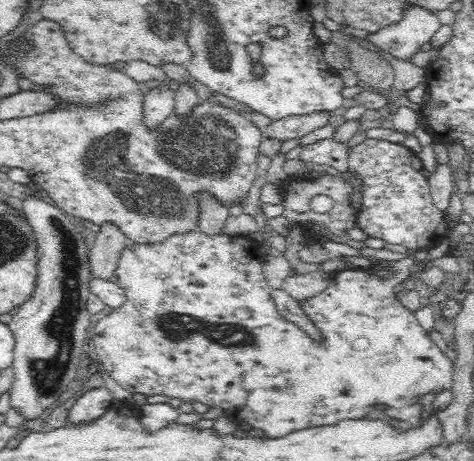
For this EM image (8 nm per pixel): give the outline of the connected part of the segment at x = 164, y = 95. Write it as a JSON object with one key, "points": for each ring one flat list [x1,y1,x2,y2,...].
{"points":[[168,86,154,88,142,98,142,116,138,119,138,124,144,128,156,130,164,122,165,118,172,115,174,108,174,91]]}

